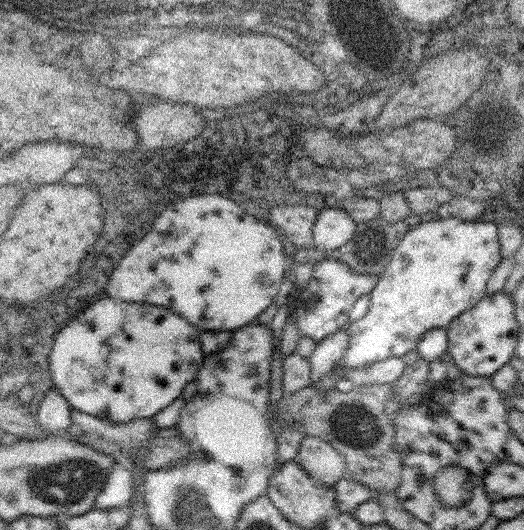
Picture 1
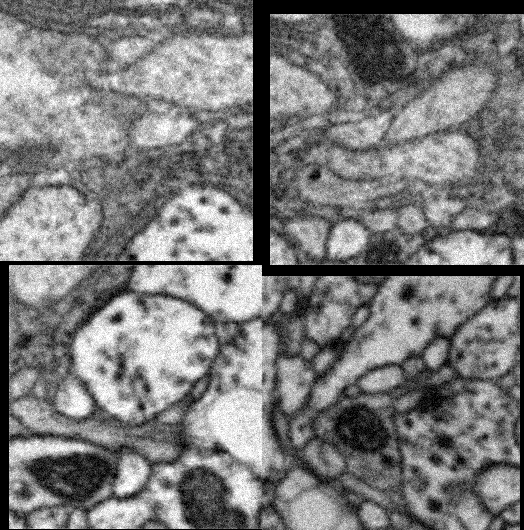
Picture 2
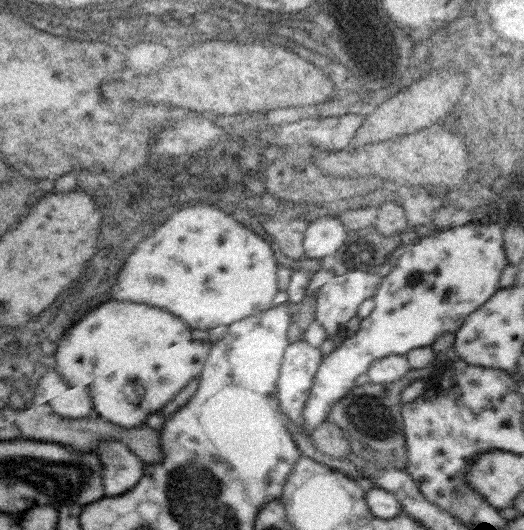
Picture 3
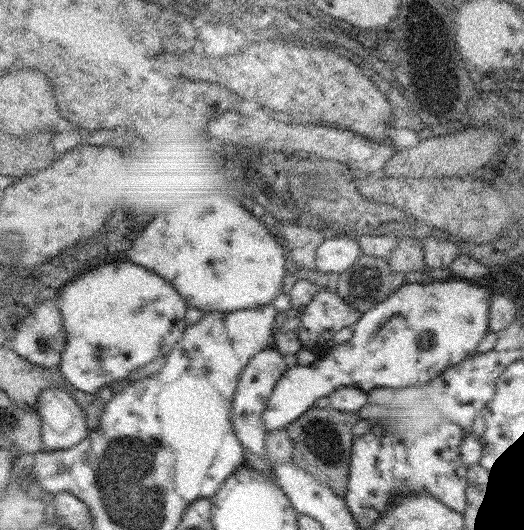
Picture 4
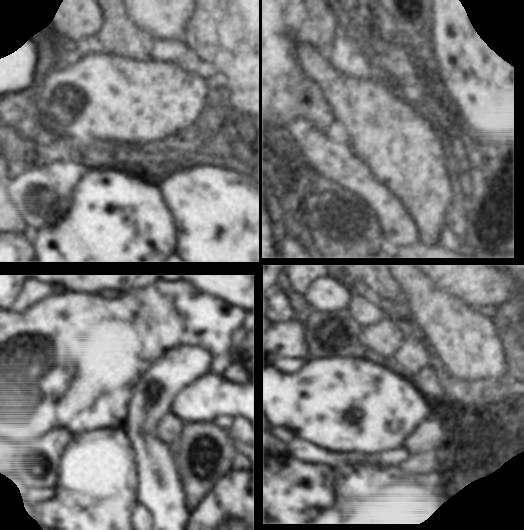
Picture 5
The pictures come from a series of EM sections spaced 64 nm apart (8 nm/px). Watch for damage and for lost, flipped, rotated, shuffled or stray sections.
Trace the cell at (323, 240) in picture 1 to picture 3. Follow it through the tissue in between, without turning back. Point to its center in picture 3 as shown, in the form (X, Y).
(325, 236)

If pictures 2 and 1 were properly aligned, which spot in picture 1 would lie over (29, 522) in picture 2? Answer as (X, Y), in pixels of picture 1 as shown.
(13, 528)

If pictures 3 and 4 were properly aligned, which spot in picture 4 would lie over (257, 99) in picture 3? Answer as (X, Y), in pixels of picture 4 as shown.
(308, 101)

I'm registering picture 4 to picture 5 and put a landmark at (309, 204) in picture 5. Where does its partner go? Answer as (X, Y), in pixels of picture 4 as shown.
(278, 188)

